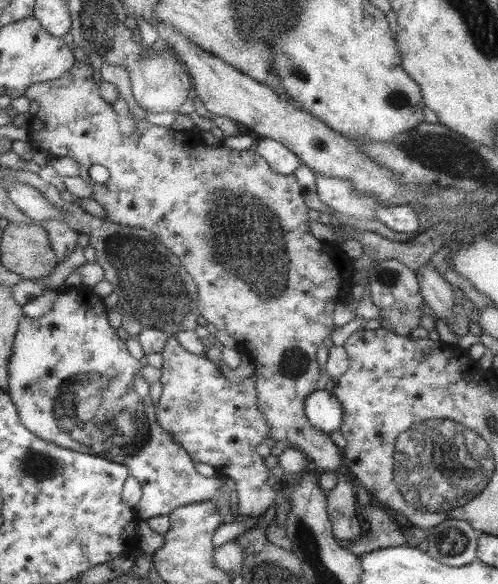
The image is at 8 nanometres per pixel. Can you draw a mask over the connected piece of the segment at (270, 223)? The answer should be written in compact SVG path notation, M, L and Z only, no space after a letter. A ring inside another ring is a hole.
M84 61L83 63L77 62L75 64L75 67L71 71L68 71L65 75L62 75L59 79L54 79L53 81L47 81L45 83L34 83L34 85L28 88L28 90L26 91L26 97L39 103L38 112L32 116L32 119L29 122L29 131L27 133L28 142L31 144L33 150L47 150L50 155L70 157L71 159L77 161L77 163L80 163L80 177L85 181L85 183L89 184L92 189L93 199L103 207L103 209L107 213L107 216L109 216L110 218L110 222L128 227L137 227L148 231L148 233L151 233L151 235L153 235L159 241L159 243L161 243L161 245L167 248L168 251L182 263L185 271L192 277L193 283L196 285L197 292L199 293L197 309L203 319L207 322L207 324L213 325L216 331L225 331L225 333L227 333L229 337L232 337L236 342L241 341L241 343L243 343L243 345L245 345L245 347L249 350L249 355L253 356L253 361L255 361L253 371L253 375L255 375L254 388L258 394L257 406L258 410L263 416L263 419L265 420L265 423L267 424L269 431L268 437L276 442L288 442L288 447L299 449L301 452L303 452L303 454L305 454L305 458L307 458L309 462L311 461L311 464L313 463L313 465L319 467L319 469L323 469L323 471L334 473L336 475L336 484L330 489L328 493L326 493L326 506L330 526L332 529L332 535L337 540L353 541L361 533L361 527L359 527L359 523L357 523L357 517L355 517L355 515L357 515L357 507L355 507L355 505L357 505L357 503L355 503L355 489L351 487L351 483L347 483L348 475L341 475L341 473L339 473L339 467L341 467L341 455L339 455L339 451L337 451L337 446L333 445L333 443L329 441L329 437L327 437L327 435L323 435L318 427L315 427L314 424L311 424L309 422L309 420L306 418L306 414L304 411L304 402L306 401L308 395L310 395L312 391L315 391L315 385L317 385L317 379L319 379L319 367L317 367L317 363L315 363L315 353L317 353L317 349L319 349L319 347L323 345L323 339L328 339L328 341L330 339L331 331L333 331L333 323L331 323L331 313L333 313L333 307L337 305L337 301L344 301L346 299L346 296L349 294L349 259L347 259L347 257L345 257L345 255L343 255L343 253L341 253L339 249L337 249L337 255L335 255L335 249L331 249L331 247L327 249L327 245L325 245L324 241L319 241L319 239L315 239L313 235L309 235L309 217L307 217L307 207L305 207L305 203L303 203L303 191L301 191L301 187L299 187L298 181L295 179L295 176L293 174L289 176L283 176L273 172L266 160L263 159L257 151L254 152L253 150L248 149L243 151L235 151L234 149L227 149L223 145L219 145L216 148L210 146L205 147L205 145L197 145L195 149L193 149L193 147L189 149L189 143L183 143L183 139L177 139L177 137L175 137L175 130L172 130L170 127L156 126L154 124L151 124L150 122L147 122L147 120L136 121L136 126L134 127L134 130L129 135L123 135L120 125L120 115L118 114L118 111L114 108L114 104L105 101L105 99L101 97L99 81L95 77L93 77L93 69L91 69L91 65L85 65L85 62L87 61ZM97 164L103 165L110 173L110 179L107 181L107 183L102 185L98 185L97 183L95 183L95 181L92 181L91 175L89 175L89 169L91 169L93 165Z

